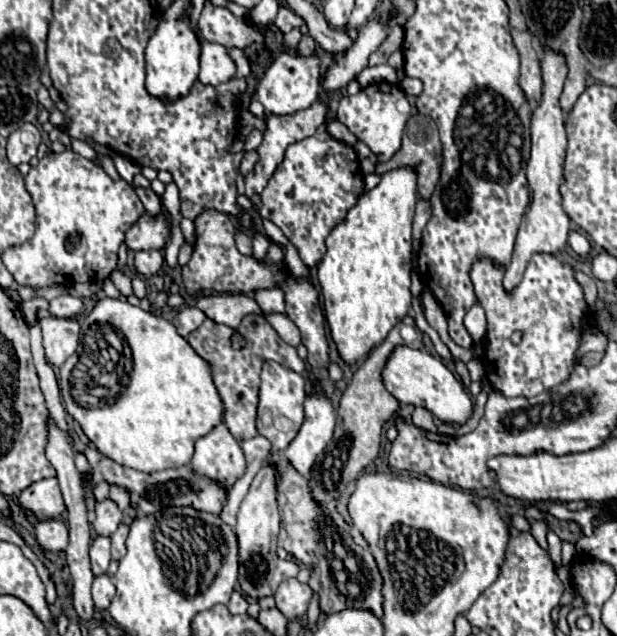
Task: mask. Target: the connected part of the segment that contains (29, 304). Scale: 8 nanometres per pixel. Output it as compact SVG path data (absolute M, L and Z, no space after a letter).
M31 298L31 300L21 302L21 312L23 312L23 318L25 318L25 322L29 326L35 326L39 310L43 310L43 308L47 308L47 300L45 298Z

